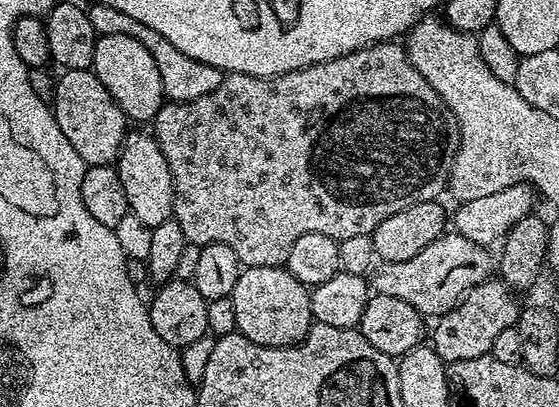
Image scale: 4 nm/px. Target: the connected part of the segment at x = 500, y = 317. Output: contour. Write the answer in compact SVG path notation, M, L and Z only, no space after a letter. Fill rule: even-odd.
M487 280L472 288L463 296L461 302L447 314L441 315L434 326L434 351L442 361L449 364L456 360L476 360L490 353L496 336L504 328L515 325L520 313L520 306L514 303L515 295L506 289L501 280Z

